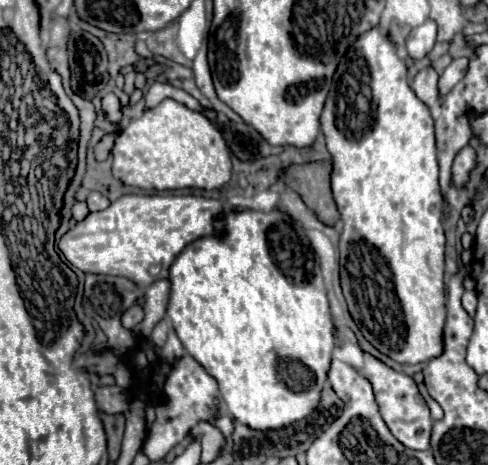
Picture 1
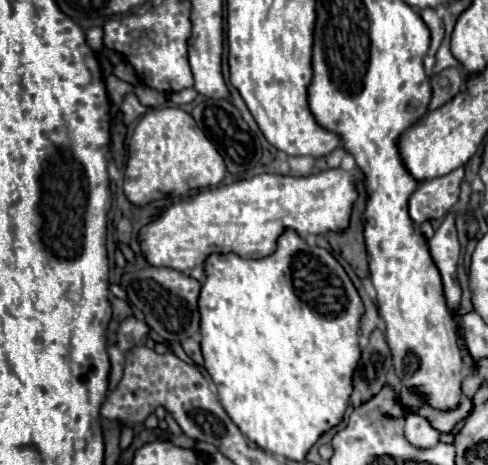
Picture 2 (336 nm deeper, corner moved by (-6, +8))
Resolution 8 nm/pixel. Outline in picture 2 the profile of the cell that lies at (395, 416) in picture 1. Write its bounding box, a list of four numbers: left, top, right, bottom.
[404,412,440,448]

